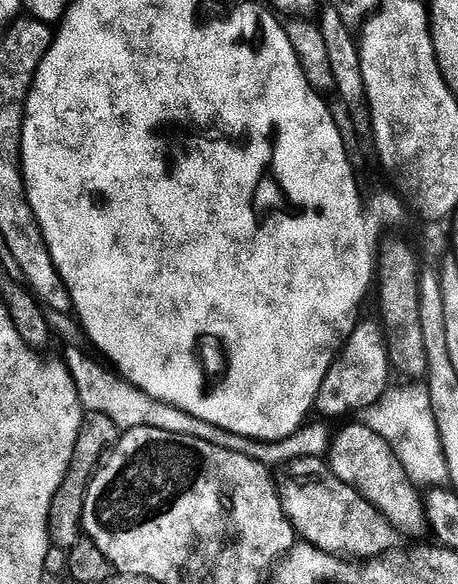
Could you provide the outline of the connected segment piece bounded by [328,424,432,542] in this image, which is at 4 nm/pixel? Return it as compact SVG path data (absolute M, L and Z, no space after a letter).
M366 424L359 425L351 428L347 440L335 439L331 443L328 461L330 460L332 476L354 489L373 505L401 537L412 538L414 542L427 539L424 537L430 536L432 531L428 523L425 501L419 489L405 474L405 468L396 456L395 448L387 437L380 435L379 431L373 430Z

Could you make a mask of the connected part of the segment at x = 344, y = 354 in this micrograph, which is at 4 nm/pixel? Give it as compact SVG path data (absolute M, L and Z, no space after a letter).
M361 321L334 359L319 388L315 411L328 418L342 418L352 410L362 412L375 404L390 385L387 349L379 325Z

